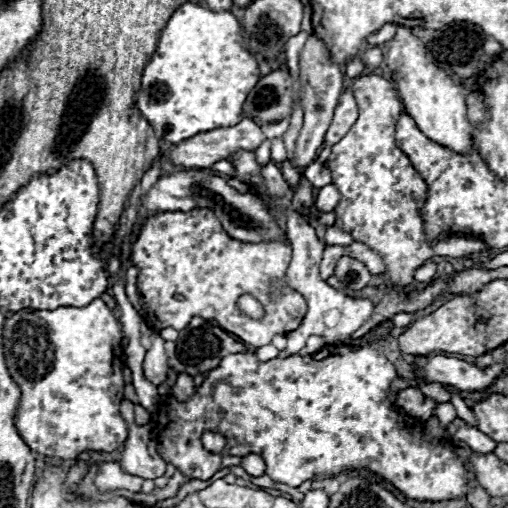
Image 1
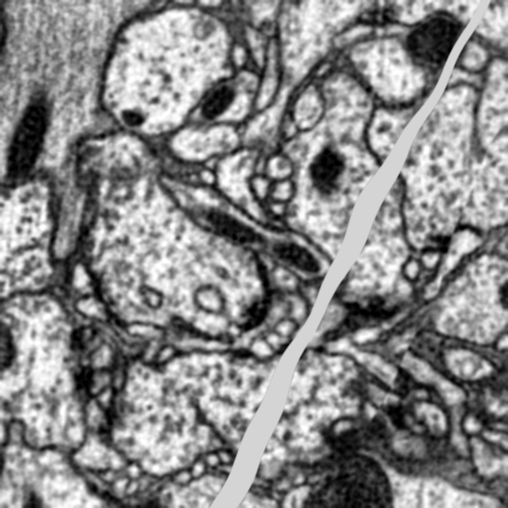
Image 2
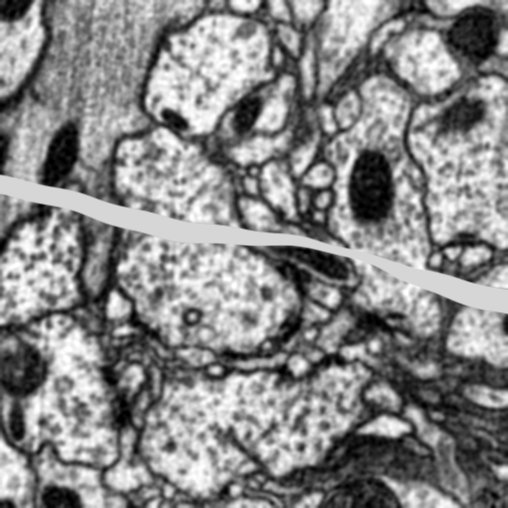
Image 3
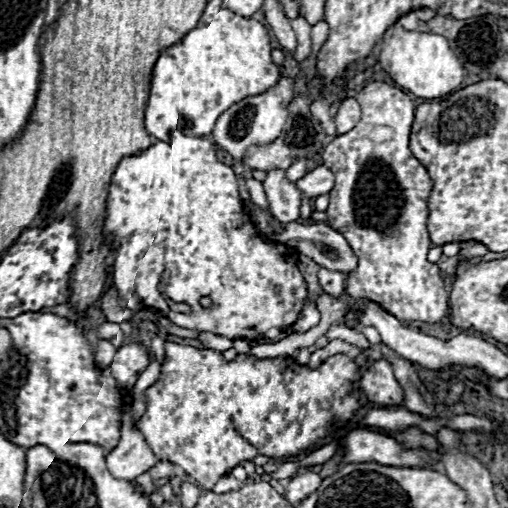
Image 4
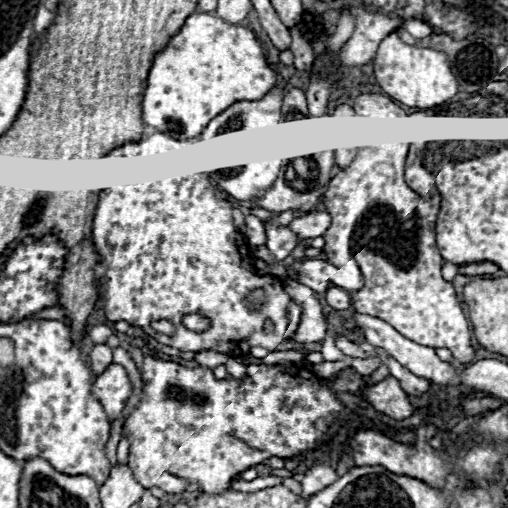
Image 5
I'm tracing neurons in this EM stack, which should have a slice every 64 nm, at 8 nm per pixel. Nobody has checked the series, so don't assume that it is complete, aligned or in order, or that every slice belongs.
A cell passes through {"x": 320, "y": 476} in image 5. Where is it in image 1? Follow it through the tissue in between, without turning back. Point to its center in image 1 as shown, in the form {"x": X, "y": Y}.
{"x": 314, "y": 507}

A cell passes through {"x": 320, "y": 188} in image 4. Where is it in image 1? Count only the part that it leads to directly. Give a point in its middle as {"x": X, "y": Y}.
{"x": 317, "y": 173}

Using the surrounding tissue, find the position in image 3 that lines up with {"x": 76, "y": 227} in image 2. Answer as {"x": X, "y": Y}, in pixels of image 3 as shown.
{"x": 109, "y": 246}

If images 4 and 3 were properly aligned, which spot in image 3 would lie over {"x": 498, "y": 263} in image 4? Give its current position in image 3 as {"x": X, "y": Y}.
{"x": 503, "y": 266}

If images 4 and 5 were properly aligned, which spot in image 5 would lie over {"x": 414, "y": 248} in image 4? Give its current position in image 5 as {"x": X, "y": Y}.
{"x": 427, "y": 268}

